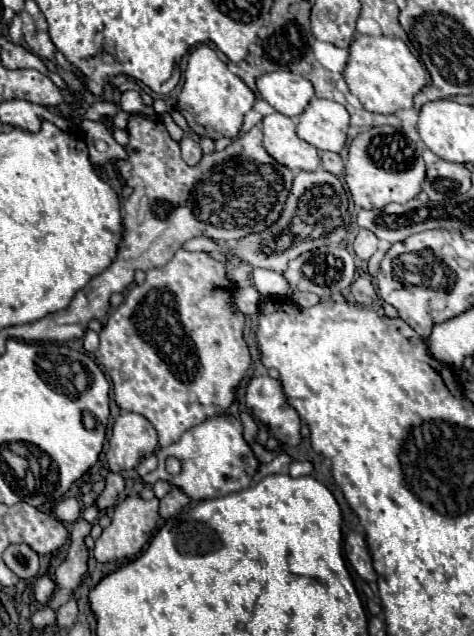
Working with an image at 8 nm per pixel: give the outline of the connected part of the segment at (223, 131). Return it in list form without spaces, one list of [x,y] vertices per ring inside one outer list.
[[[198,45],[190,51],[186,73],[184,73],[184,87],[178,95],[178,111],[186,117],[188,125],[200,137],[230,137],[234,139],[242,127],[244,115],[254,105],[254,93],[246,87],[246,83],[228,71],[226,63],[218,59],[216,51],[208,45]]]

